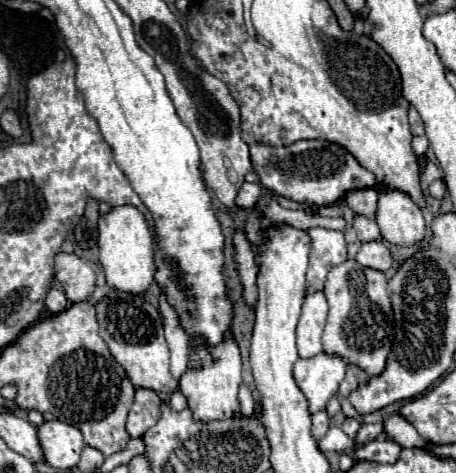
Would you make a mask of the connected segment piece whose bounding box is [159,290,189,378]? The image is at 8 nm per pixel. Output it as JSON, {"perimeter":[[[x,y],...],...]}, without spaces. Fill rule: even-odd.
{"perimeter":[[[165,290],[159,296],[159,310],[161,310],[161,316],[165,320],[165,338],[167,338],[167,344],[171,348],[171,370],[173,370],[173,376],[179,378],[185,372],[185,366],[187,366],[189,340],[187,340],[185,330],[181,328],[175,306],[167,300]]]}

